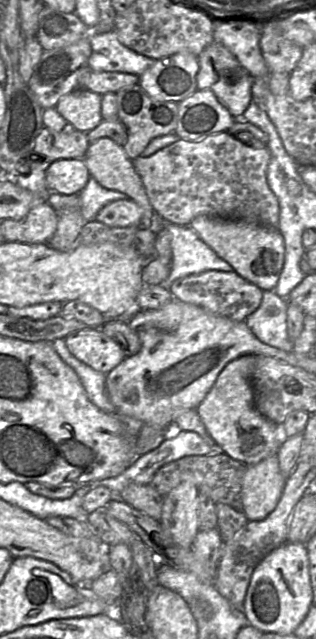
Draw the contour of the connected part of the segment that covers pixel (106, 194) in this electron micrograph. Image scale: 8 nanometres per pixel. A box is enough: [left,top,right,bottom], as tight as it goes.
[48,177,128,222]

